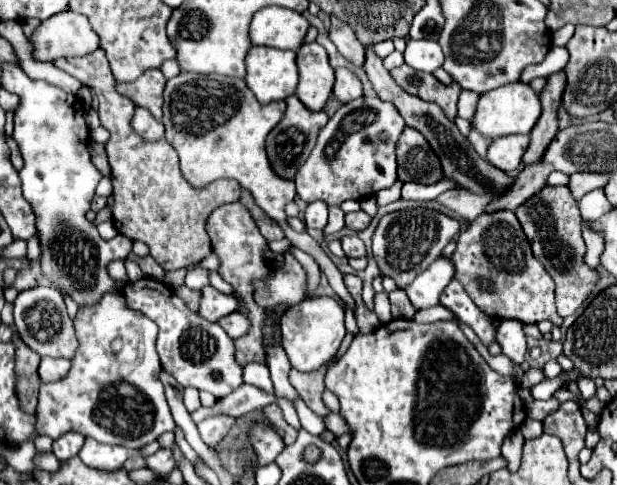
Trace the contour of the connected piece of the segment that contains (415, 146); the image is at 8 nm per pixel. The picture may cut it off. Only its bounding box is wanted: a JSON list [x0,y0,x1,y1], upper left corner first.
[397,127,443,183]

